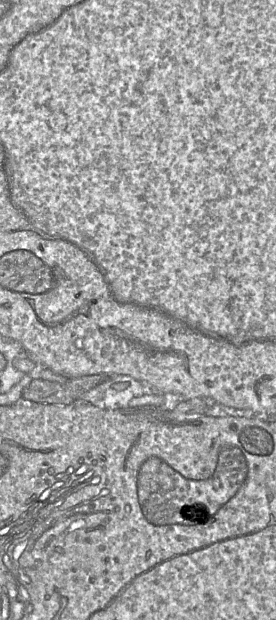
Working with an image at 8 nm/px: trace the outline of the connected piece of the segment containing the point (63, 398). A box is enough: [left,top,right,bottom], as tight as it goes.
[22,374,109,405]

